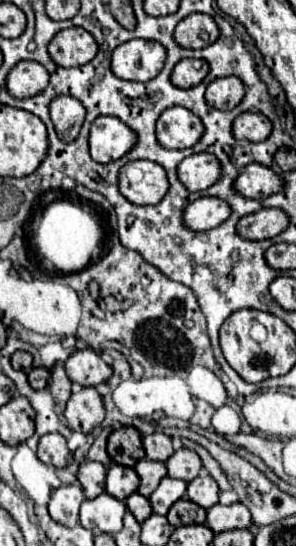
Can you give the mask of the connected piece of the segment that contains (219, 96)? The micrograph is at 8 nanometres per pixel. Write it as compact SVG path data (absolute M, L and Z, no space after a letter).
M236 76L216 78L206 88L206 102L218 110L234 110L244 98L244 84Z

